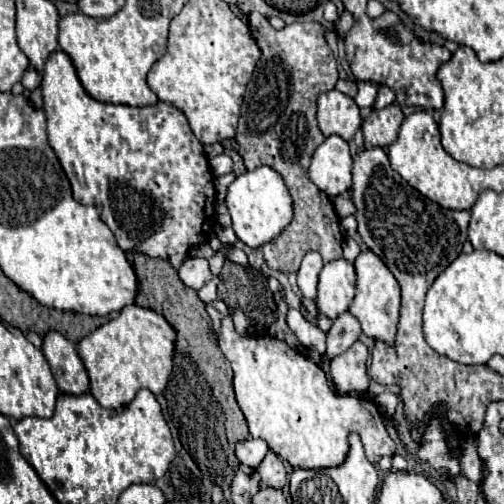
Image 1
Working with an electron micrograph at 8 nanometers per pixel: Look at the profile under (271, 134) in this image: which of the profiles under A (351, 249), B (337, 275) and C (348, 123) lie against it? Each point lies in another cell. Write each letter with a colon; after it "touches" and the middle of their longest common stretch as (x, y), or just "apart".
A: touches (341, 247)
B: touches (333, 260)
C: touches (315, 113)

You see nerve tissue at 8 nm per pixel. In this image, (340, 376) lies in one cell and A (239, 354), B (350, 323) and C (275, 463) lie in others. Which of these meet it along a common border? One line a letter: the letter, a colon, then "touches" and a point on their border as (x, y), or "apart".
A: touches (347, 393)
B: touches (345, 350)
C: apart

